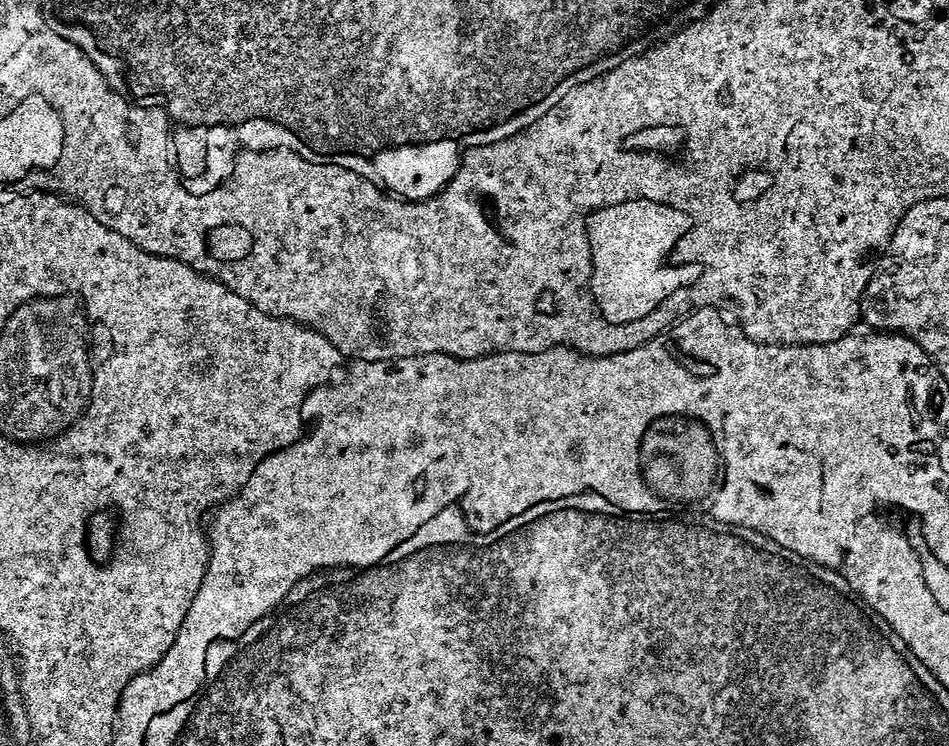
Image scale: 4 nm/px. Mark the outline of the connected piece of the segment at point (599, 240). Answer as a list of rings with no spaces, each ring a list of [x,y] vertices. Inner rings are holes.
[[[624,204],[624,208],[618,206],[600,208],[600,216],[592,220],[592,248],[596,248],[596,296],[600,296],[600,308],[608,312],[608,320],[636,320],[636,316],[652,312],[652,308],[656,308],[656,304],[660,304],[660,300],[664,300],[664,296],[668,296],[672,288],[680,288],[680,272],[676,272],[676,268],[668,272],[668,252],[672,252],[672,244],[676,244],[676,240],[680,240],[684,232],[688,232],[688,220],[684,220],[680,212],[668,212],[668,208],[656,208],[656,204]]]

